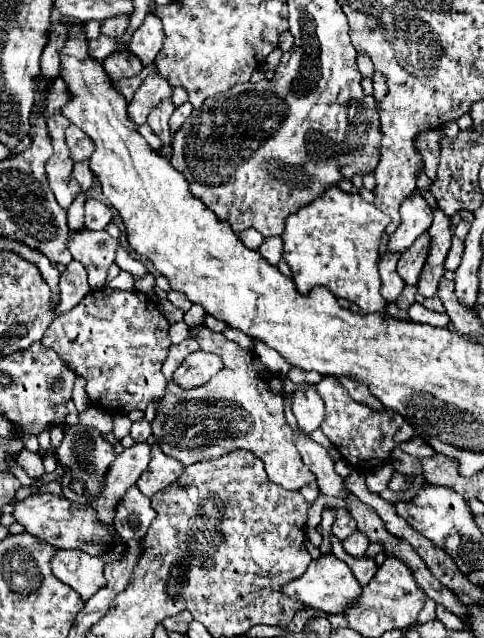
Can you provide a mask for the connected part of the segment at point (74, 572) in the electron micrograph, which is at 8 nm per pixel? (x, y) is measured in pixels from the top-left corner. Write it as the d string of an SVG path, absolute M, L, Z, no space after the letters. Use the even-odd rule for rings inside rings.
M56 549L52 557L52 573L62 583L78 591L84 601L90 599L106 583L102 571L104 563L100 559L94 559L78 549Z

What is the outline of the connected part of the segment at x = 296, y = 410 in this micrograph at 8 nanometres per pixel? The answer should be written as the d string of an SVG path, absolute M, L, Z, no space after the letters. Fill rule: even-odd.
M296 389L292 395L292 413L298 419L298 427L312 433L324 419L324 401L316 389Z

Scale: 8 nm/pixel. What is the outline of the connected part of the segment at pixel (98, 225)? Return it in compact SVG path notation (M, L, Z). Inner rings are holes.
M86 199L86 221L84 221L84 225L88 229L94 229L94 231L106 229L110 219L112 219L110 207L106 207L98 199Z

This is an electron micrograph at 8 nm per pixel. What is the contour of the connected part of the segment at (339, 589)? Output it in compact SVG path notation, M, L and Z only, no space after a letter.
M320 555L318 559L314 559L310 563L310 567L306 569L306 573L290 583L286 583L286 587L282 587L282 593L286 597L292 597L312 609L324 611L324 613L342 613L358 595L360 595L362 587L358 585L358 581L354 579L350 567L340 561L336 555Z

